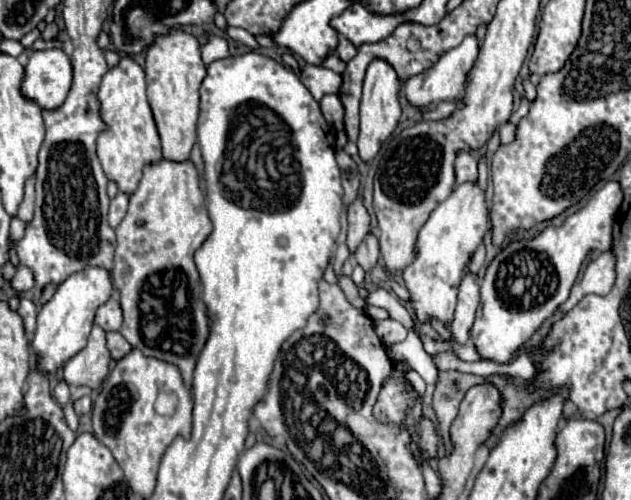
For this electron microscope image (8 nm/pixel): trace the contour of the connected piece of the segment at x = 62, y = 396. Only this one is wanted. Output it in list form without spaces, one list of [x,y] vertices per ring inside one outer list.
[[[59,380],[57,386],[55,386],[55,390],[53,390],[53,394],[55,394],[55,400],[57,400],[61,406],[65,406],[65,404],[69,402],[69,394],[71,394],[67,382],[65,382],[65,380]]]

